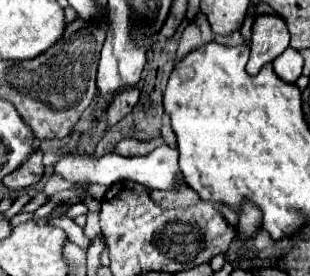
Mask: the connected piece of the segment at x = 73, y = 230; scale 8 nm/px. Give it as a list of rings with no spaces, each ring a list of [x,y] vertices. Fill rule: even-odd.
[[[64,216],[64,218],[56,218],[56,220],[52,220],[52,224],[58,226],[58,228],[62,228],[62,230],[68,234],[70,242],[78,244],[82,250],[88,248],[90,240],[86,238],[86,234],[82,234],[82,228],[80,228],[72,218],[68,218],[68,216]]]

